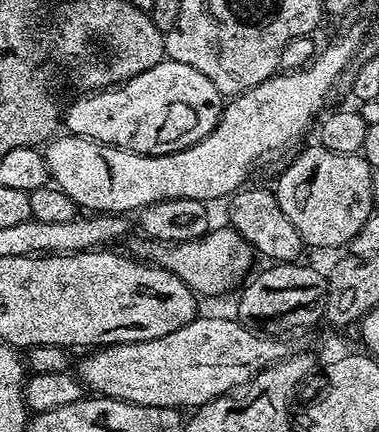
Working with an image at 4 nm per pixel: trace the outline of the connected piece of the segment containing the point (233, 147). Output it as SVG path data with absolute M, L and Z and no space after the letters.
M352 29L349 33L334 38L325 49L323 46L303 69L277 72L275 77L258 83L258 87L250 87L250 91L239 93L225 104L220 121L214 127L214 131L206 135L206 139L177 153L144 157L141 153L132 153L128 149L119 149L113 145L102 145L99 141L91 141L85 137L57 136L46 149L48 176L54 182L55 188L70 195L70 199L81 210L96 213L128 215L131 214L131 209L139 211L145 205L170 199L194 199L213 203L212 201L218 200L219 197L227 198L247 182L244 180L247 179L248 172L267 153L286 148L291 141L298 140L311 127L312 120L314 125L321 116L320 108L323 107L328 92L334 87L337 88L340 76L349 68L348 64L353 64L361 40L362 33Z

